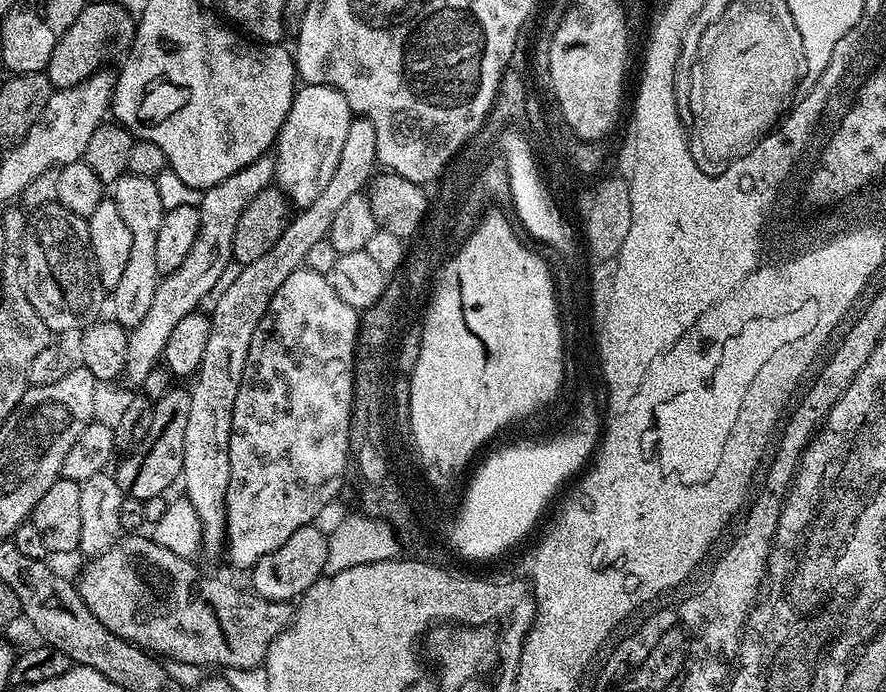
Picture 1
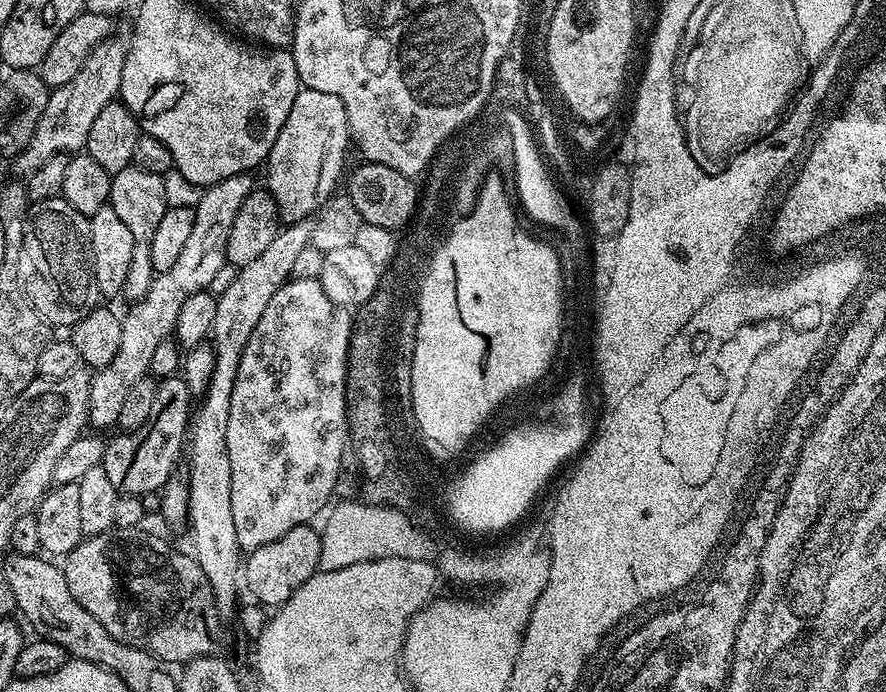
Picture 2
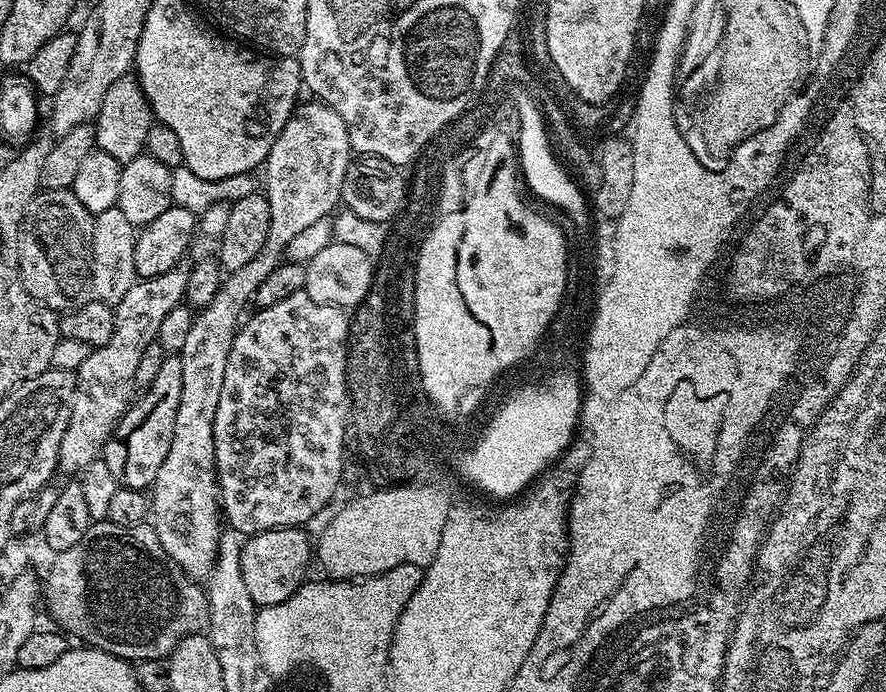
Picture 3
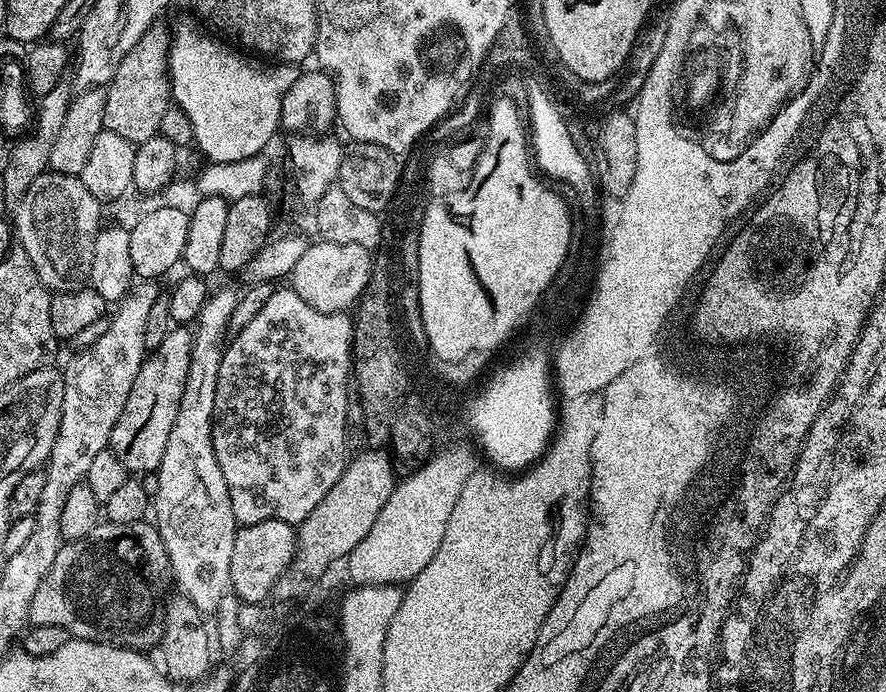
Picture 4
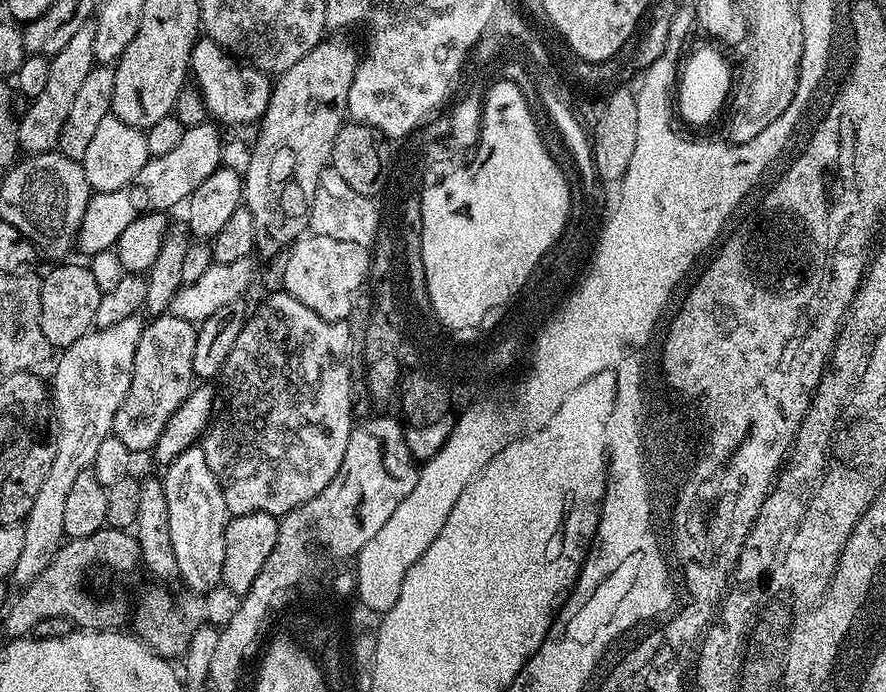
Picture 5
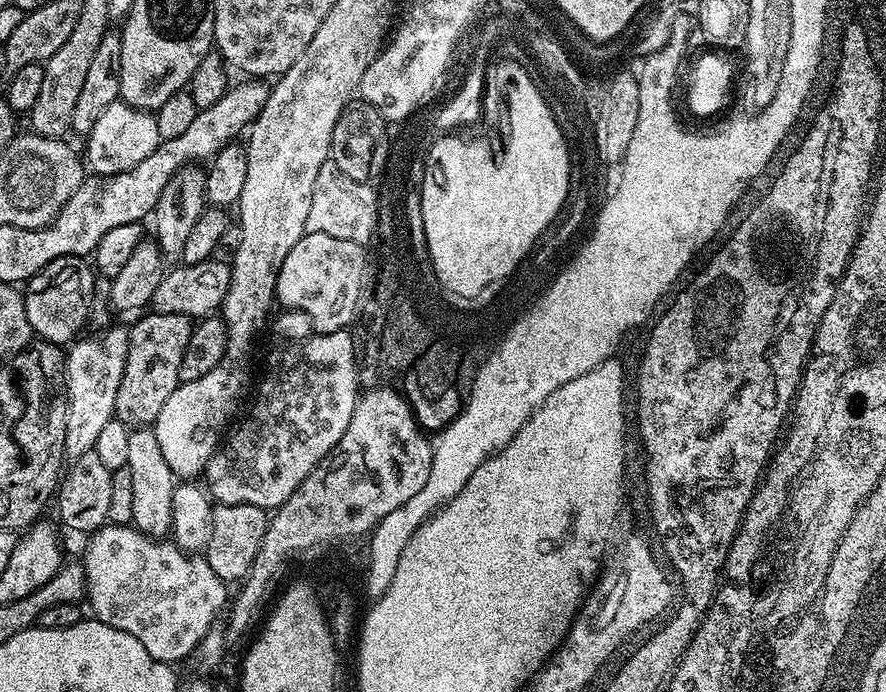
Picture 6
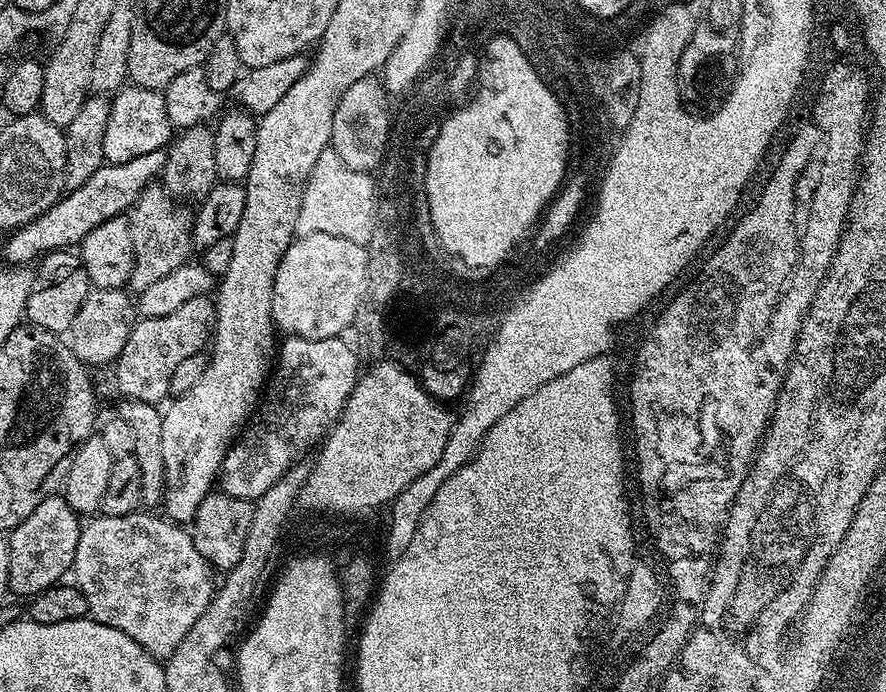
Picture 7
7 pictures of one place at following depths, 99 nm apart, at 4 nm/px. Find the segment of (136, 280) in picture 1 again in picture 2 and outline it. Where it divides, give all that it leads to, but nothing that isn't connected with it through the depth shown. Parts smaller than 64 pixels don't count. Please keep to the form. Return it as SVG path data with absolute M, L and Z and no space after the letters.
M135 166L123 168L112 176L112 185L108 195L108 204L115 214L122 218L123 225L130 230L133 239L133 261L127 271L120 296L128 302L141 300L152 285L152 263L150 262L150 238L154 238L154 230L158 230L158 222L162 222L162 214L169 208L166 202L166 186L163 176L150 170L142 170Z

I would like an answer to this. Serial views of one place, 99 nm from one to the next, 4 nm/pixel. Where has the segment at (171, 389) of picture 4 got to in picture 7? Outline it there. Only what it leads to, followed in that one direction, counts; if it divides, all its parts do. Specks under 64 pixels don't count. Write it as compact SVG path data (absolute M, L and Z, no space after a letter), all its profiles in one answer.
M208 296L190 298L190 302L178 306L171 314L162 318L140 318L133 323L128 331L126 346L122 346L122 354L114 362L116 368L116 388L121 397L147 404L159 405L163 396L169 395L170 374L174 374L176 367L186 358L198 352L204 352L209 347L216 326L216 305Z

